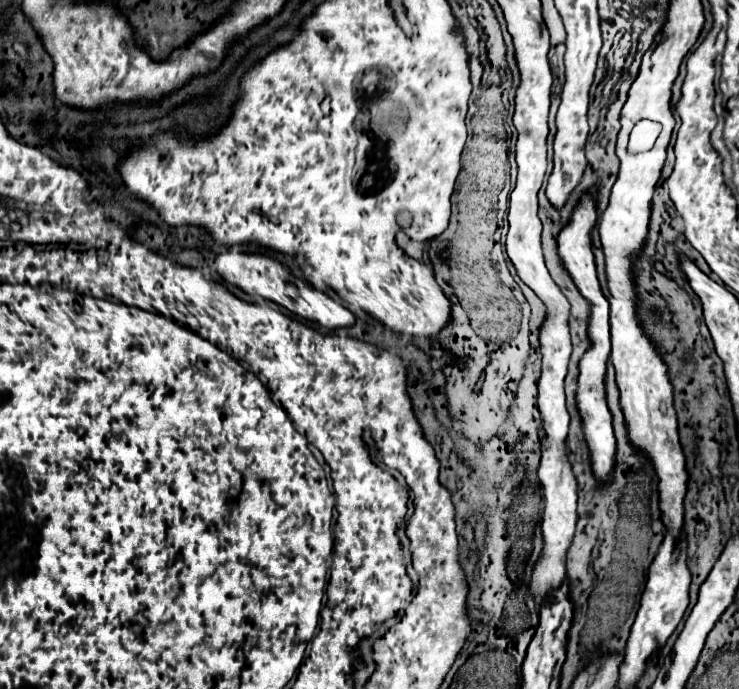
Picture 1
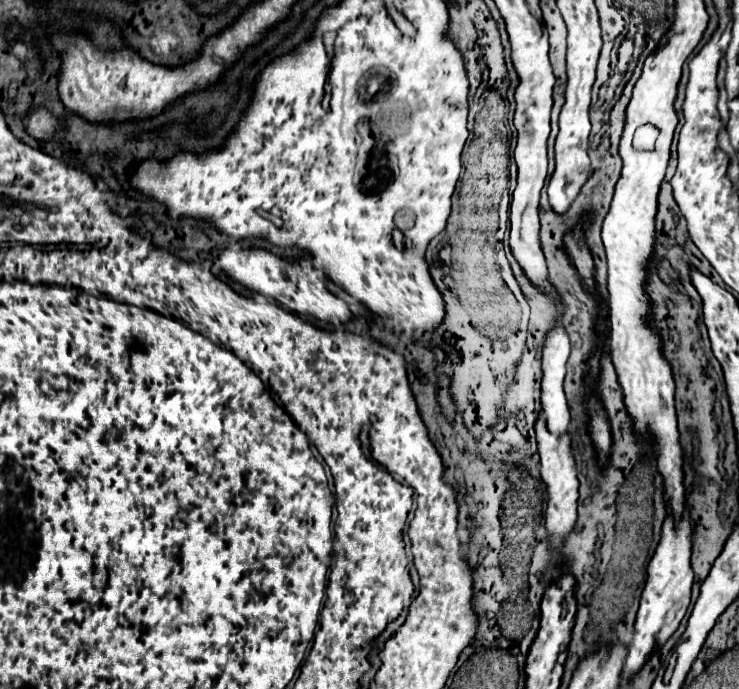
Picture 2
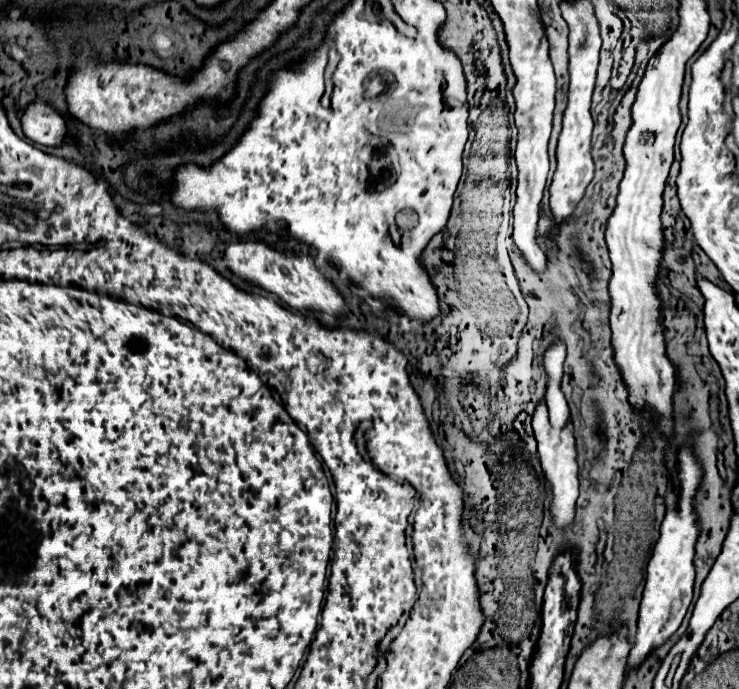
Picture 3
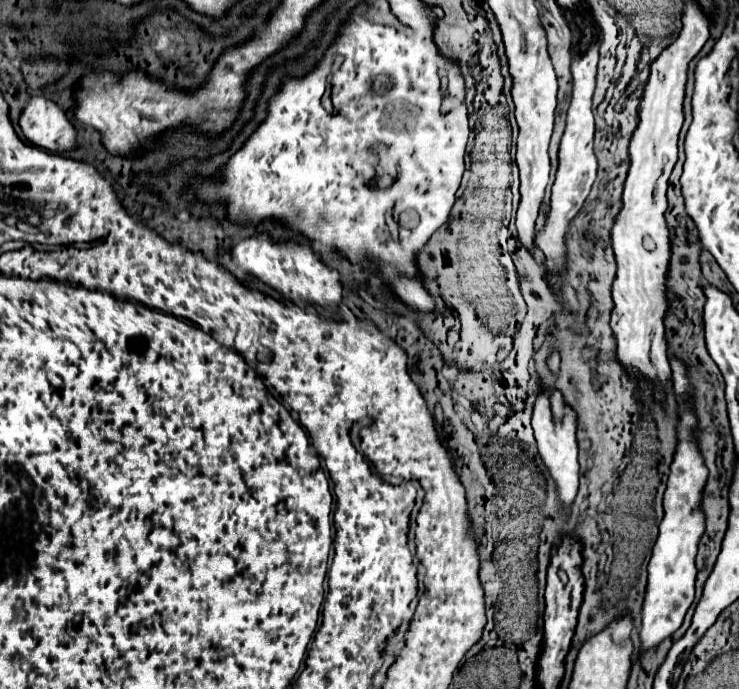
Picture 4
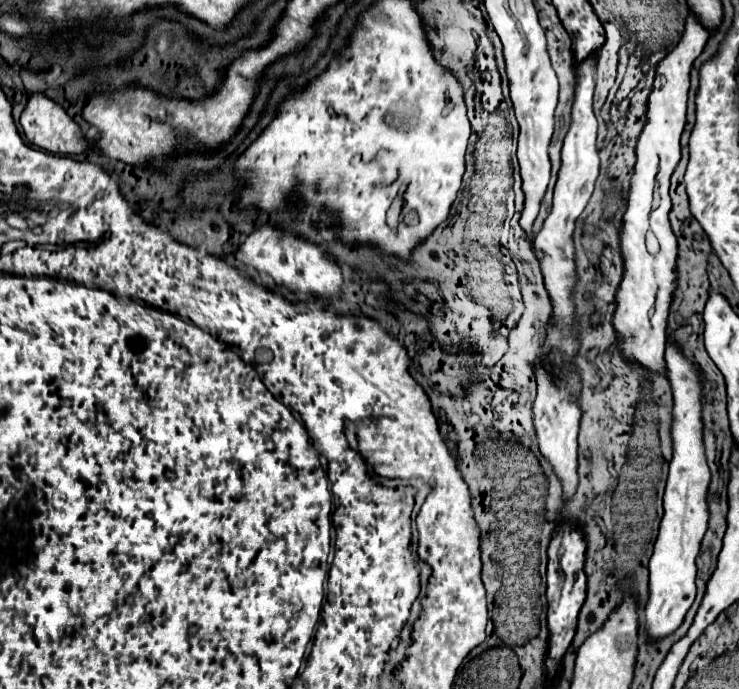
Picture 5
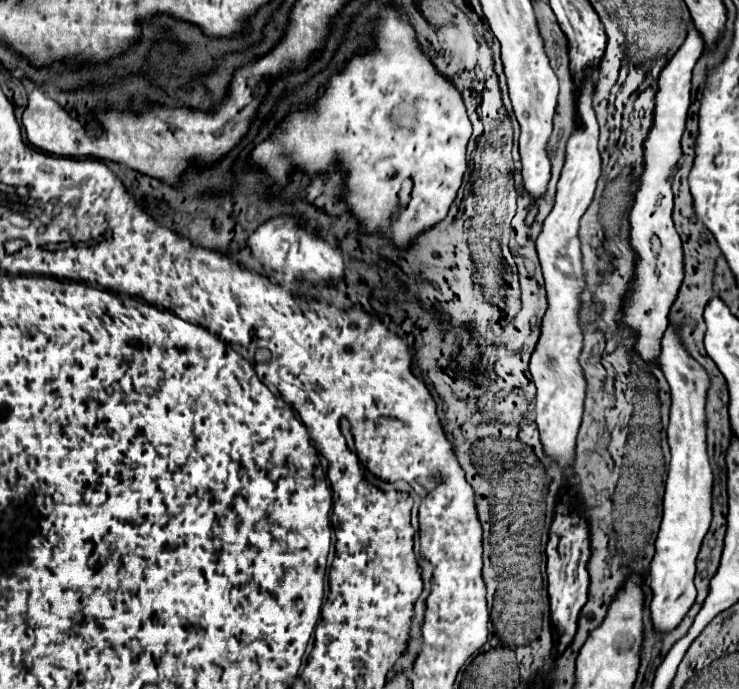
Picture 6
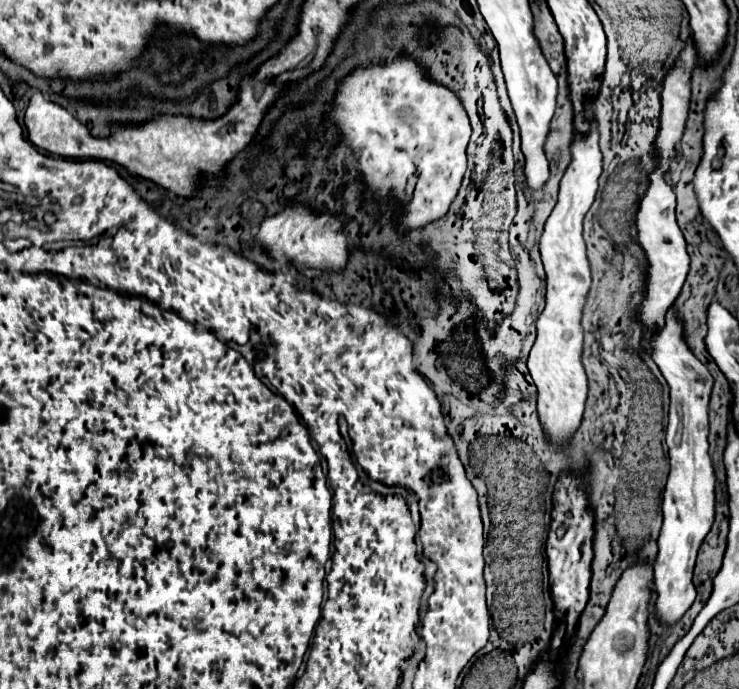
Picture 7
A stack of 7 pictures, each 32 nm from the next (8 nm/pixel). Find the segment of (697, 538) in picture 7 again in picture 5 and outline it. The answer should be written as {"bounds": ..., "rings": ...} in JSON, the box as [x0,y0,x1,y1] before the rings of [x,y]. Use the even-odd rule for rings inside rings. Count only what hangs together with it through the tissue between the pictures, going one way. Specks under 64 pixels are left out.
{"bounds":[646,340,710,642],"rings":[[[672,340],[666,342],[666,364],[668,382],[674,392],[674,424],[672,442],[674,458],[670,462],[666,492],[664,492],[664,518],[660,522],[660,534],[654,544],[654,554],[650,558],[650,582],[648,582],[648,602],[646,602],[646,640],[658,642],[672,634],[684,620],[688,608],[696,596],[696,556],[700,550],[700,540],[708,528],[708,506],[706,490],[710,484],[710,468],[706,464],[702,446],[702,420],[700,420],[700,374],[688,358],[680,356],[672,348]]]}

